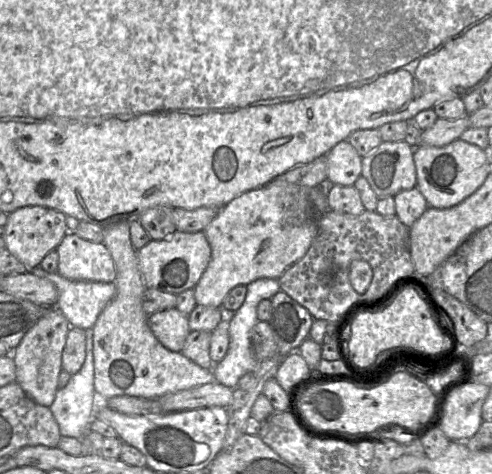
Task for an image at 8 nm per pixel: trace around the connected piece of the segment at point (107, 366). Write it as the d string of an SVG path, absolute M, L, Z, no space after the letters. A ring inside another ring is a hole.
M122 221L104 228L104 245L108 248L116 268L116 294L98 316L93 330L94 388L100 401L114 396L135 396L146 399L186 390L215 381L212 369L203 368L184 356L181 352L167 349L153 334L148 324L148 315L142 306L142 296L146 289L138 266L137 250L130 238L130 221Z

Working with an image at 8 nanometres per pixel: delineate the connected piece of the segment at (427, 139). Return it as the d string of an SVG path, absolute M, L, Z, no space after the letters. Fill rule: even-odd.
M468 115L459 119L440 118L432 127L423 130L421 145L444 147L460 138L461 134L470 128Z

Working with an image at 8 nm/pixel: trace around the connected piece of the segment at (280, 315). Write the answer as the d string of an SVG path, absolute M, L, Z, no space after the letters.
M280 290L272 298L270 325L274 331L275 341L280 356L298 351L309 333L314 321L310 312Z

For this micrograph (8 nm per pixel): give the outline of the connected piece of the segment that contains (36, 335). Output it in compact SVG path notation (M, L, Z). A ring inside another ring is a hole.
M52 307L26 332L12 353L16 381L26 395L40 405L50 407L55 399L62 370L62 352L70 328L65 315L57 307Z

